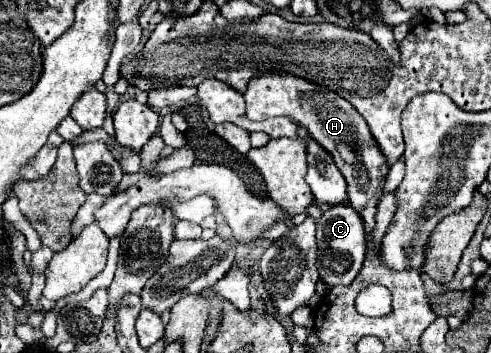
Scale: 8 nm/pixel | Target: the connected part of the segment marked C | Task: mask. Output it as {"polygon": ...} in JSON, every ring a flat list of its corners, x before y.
{"polygon":[[332,206,328,208,320,222,316,224,316,240,318,240,318,274,324,284,332,286,348,286,360,272,366,252,366,236,360,214,350,206]]}

